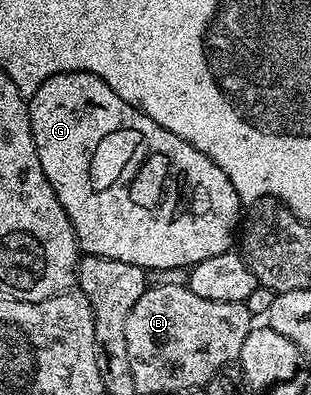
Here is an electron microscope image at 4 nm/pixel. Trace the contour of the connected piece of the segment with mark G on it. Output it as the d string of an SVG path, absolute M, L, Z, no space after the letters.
M56 73L51 79L44 81L33 92L29 101L29 118L35 139L35 151L39 151L39 163L43 163L43 175L47 175L63 211L67 211L67 219L71 219L71 227L75 231L82 254L135 263L146 271L188 270L203 259L211 259L211 255L223 255L234 248L235 234L243 217L243 203L235 187L231 187L231 179L227 179L225 172L207 155L203 155L203 151L191 147L191 143L179 139L179 135L159 127L159 123L155 123L155 119L151 119L141 109L119 99L119 95L115 95L115 91L111 91L111 87L107 87L107 83L103 83L103 79L99 79L94 73Z

